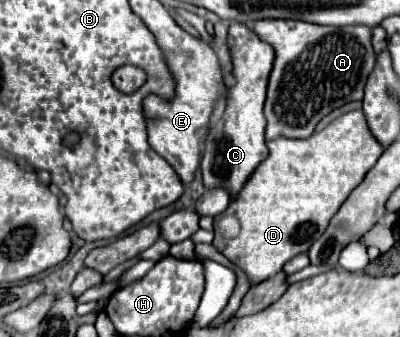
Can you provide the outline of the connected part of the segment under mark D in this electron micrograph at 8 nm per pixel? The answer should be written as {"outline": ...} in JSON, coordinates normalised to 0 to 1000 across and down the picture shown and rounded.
{"outline":[[[905,323],[850,341],[805,389],[780,395],[770,412],[695,407],[685,418],[670,418],[670,442],[670,472],[645,490],[645,501],[630,513],[595,585],[575,596],[570,626],[535,647],[535,727],[585,786],[620,810],[630,846],[705,804],[715,774],[775,739],[775,727],[815,685],[825,650],[865,596],[875,567],[910,531],[910,519],[935,496],[935,484],[960,448],[960,436],[915,383]]]}

